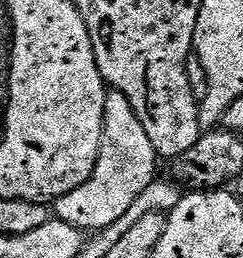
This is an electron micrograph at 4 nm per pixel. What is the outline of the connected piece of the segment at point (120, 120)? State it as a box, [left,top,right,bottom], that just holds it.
[54,92,160,231]

